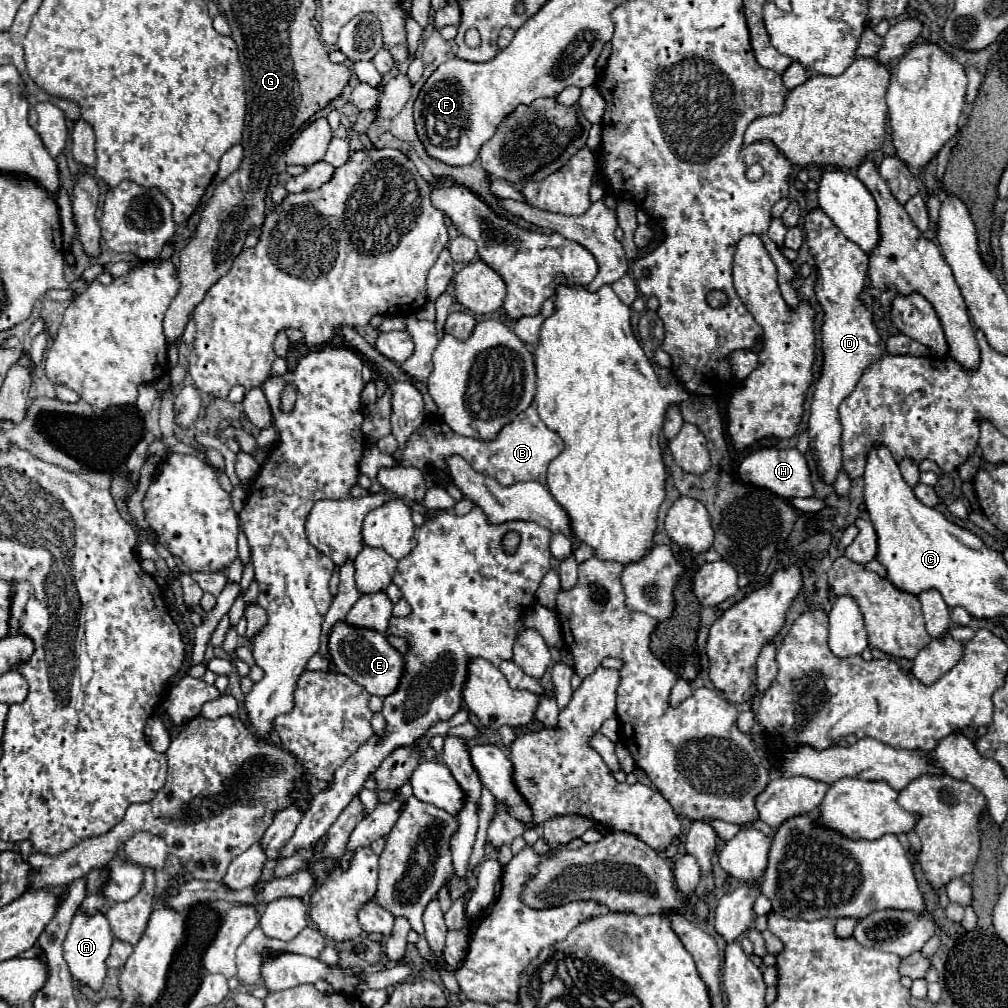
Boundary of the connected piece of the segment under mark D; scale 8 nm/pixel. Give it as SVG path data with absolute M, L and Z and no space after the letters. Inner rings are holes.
M814 208L806 214L804 234L810 254L816 260L818 268L816 286L814 286L816 298L826 312L822 324L824 366L810 406L808 436L810 436L810 452L818 464L822 480L826 484L834 484L842 468L842 454L840 454L842 426L838 418L838 406L856 388L856 382L864 372L864 368L882 356L882 346L880 346L880 334L872 322L872 312L858 298L866 282L868 254L860 250L856 242L848 240L820 208Z

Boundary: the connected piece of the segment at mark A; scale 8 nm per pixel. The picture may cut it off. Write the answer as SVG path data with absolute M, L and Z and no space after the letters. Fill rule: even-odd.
M78 910L72 918L72 926L70 926L68 936L64 940L64 958L70 966L72 976L78 982L88 984L90 988L98 990L104 982L104 976L106 976L106 958L110 954L112 942L114 942L114 938L112 938L110 924L108 924L104 912L96 912L94 916L88 916L82 910Z

